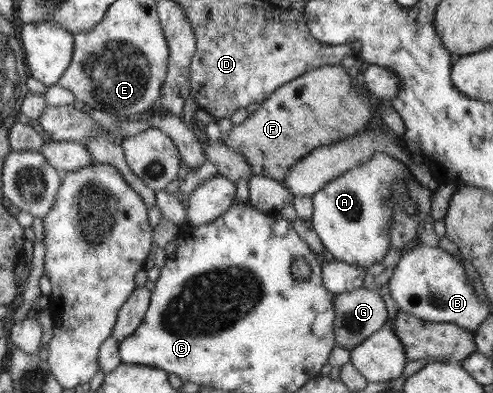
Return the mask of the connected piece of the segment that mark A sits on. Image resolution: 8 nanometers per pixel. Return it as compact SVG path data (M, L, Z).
M374 154L370 161L329 181L312 196L313 229L335 260L343 260L367 270L385 257L389 247L390 226L397 201L390 197L390 184L412 177L411 171L391 157Z

